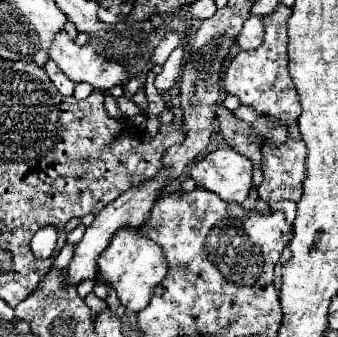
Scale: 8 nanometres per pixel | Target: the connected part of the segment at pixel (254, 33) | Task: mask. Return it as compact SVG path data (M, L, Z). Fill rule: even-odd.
M250 17L240 35L236 37L236 45L240 49L254 49L258 47L258 43L262 43L262 19L260 17Z

